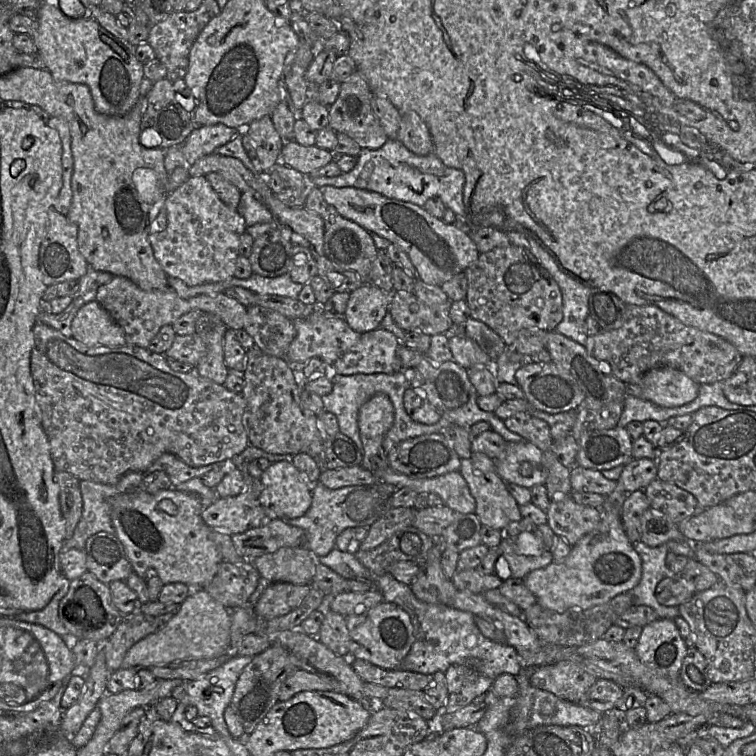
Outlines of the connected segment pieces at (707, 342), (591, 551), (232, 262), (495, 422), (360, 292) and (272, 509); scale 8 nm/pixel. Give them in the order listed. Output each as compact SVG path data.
M626 305L622 325L588 336L585 347L616 378L631 385L639 385L646 372L662 367L680 370L698 384L712 384L727 379L743 359L726 339L687 326L655 305Z
M615 490L607 495L607 500L601 509L600 523L572 546L571 552L565 559L553 561L546 567L533 570L525 576L523 579L525 585L535 595L538 604L559 613L586 610L607 603L615 596L638 585L642 574L641 558L629 541L621 519L622 507L629 493Z
M193 176L169 193L165 202L167 225L164 230L150 233L149 240L154 256L163 271L188 286L217 283L234 277L241 235L246 222L237 209L227 206L217 195L205 176Z
M471 384L470 395L465 404L441 413L439 421L441 421L441 425L445 425L442 428L455 424L469 429L473 424L485 421L490 424L493 431L501 435L507 442L525 440L522 436L508 430L504 420L498 418L494 413L482 410L477 404L478 396L477 390Z
M365 282L350 292L343 319L355 331L364 333L381 326L389 308L389 295Z
M291 461L273 462L260 477L263 490L259 502L263 506L267 520L289 520L304 515L312 503L312 486L305 481Z

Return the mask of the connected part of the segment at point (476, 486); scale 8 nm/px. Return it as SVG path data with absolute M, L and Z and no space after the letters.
M472 452L470 457L461 459L459 472L466 480L476 501L475 514L482 525L505 533L505 529L511 522L521 520L520 506L507 489L504 480L498 475L494 459L482 452Z

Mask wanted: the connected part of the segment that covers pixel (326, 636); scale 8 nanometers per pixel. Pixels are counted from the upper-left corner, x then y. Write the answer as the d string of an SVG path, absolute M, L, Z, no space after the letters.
M325 609L325 617L317 638L334 653L350 657L351 638L345 616Z

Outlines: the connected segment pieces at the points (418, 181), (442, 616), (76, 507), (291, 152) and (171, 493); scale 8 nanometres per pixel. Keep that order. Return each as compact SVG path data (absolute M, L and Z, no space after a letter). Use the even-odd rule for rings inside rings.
M388 139L379 149L361 148L357 158L357 163L351 171L342 172L336 177L310 178L309 184L317 187L326 185L355 187L377 192L388 198L411 202L421 207L429 198L439 197L443 204L457 215L457 219L465 220L464 173L462 170L445 166L434 152L419 156L409 151L398 139Z
M333 548L327 555L319 557L319 562L345 579L364 577L383 595L383 600L394 603L406 611L413 626L414 643L397 669L433 675L437 671L446 672L453 664L465 665L494 680L502 673L517 676L521 670L517 651L508 643L502 644L485 637L477 627L475 615L448 605L431 604L419 600L406 585L396 580L390 573L376 575L364 567L351 550Z
M55 472L55 481L59 485L59 502L65 520L65 540L69 540L81 519L83 501L80 480L68 472Z
M292 139L284 142L280 153L281 162L298 170L303 175L311 174L335 158L336 156L331 151L316 145L303 146Z
M173 486L154 494L137 489L115 496L110 505L115 535L121 542L133 571L140 578L147 581L157 575L164 585L177 582L184 583L193 589L201 589L212 581L223 559L212 540L213 529L208 527L201 518L201 513L205 507L198 495L177 490ZM164 499L171 500L177 506L178 512L175 516L171 516L158 508L159 502Z

